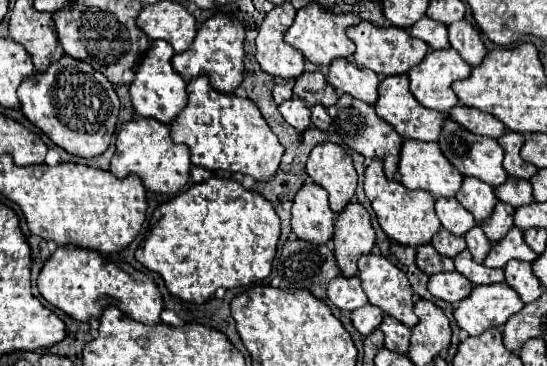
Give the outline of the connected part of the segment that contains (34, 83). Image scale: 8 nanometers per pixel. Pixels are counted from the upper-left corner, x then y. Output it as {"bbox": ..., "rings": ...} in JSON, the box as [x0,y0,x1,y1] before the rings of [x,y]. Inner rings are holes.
{"bbox":[17,56,119,158],"rings":[[[63,56],[47,72],[37,72],[25,80],[17,94],[25,118],[47,134],[55,146],[81,158],[93,158],[107,150],[119,116],[119,98],[115,86],[91,64]]]}

